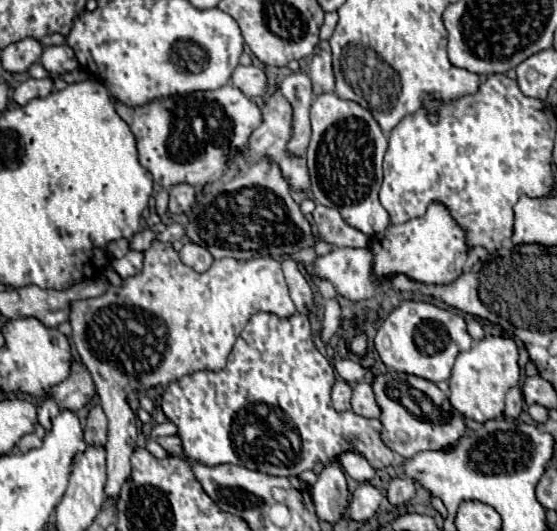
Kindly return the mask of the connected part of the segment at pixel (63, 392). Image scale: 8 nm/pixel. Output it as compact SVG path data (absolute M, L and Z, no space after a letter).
M73 359L69 379L57 387L51 387L49 397L59 405L59 409L67 407L75 411L75 407L83 409L85 405L89 405L95 397L95 383L87 367L79 359Z

